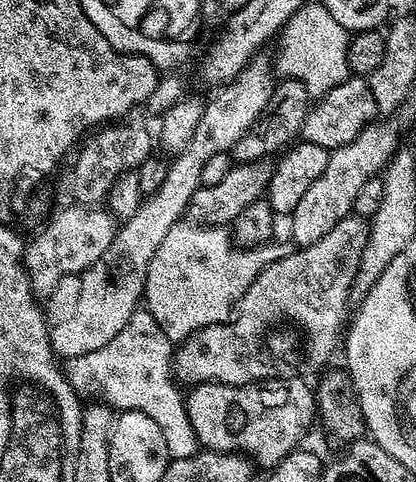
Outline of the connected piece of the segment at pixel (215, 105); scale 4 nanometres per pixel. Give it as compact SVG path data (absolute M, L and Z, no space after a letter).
M262 57L251 58L250 63L240 72L240 76L226 83L215 93L218 95L214 99L209 99L205 103L202 118L198 122L188 148L173 157L167 167L163 183L154 194L143 199L136 215L115 229L112 244L108 244L108 252L104 252L104 256L96 260L96 264L92 264L87 270L70 274L67 278L59 280L56 289L48 296L47 302L50 303L45 303L44 313L50 328L50 343L54 345L59 355L73 356L96 352L96 348L104 348L104 344L108 344L108 340L112 340L112 336L116 336L116 332L120 332L120 328L128 324L128 316L134 314L145 293L148 265L164 242L164 238L168 236L168 232L185 217L185 210L191 207L191 198L202 183L201 169L204 168L206 161L213 156L233 151L240 137L247 134L254 123L260 119L263 111L269 107L269 97L272 96L276 85L276 74L272 69L271 59Z

